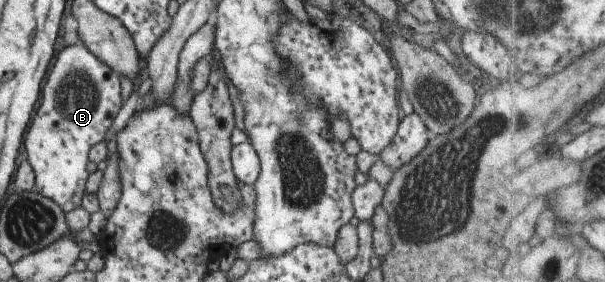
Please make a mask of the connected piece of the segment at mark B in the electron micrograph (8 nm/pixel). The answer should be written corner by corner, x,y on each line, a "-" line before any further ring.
82,41
59,51
51,69
23,147
35,174
35,190
69,213
82,205
90,175
87,172
89,152
95,144
104,141
123,105
121,81
119,73
99,61

